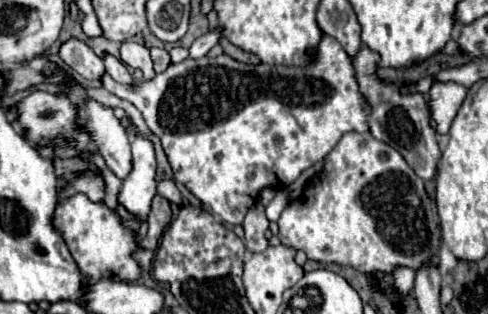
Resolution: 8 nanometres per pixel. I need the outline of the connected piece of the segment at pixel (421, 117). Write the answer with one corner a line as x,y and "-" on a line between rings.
362,46
360,54
356,58
352,58
352,64
354,64
354,70
356,70
360,92
366,96
366,100
372,108
370,134
374,138
390,144
392,148
396,148
422,180
426,180
426,182
434,180
442,154
440,154
440,148
438,148
438,136
430,128
426,98
422,94
402,96
398,92
398,86
388,86
388,84
378,82
376,74
374,74
376,66
378,66
378,54
368,50
366,46

